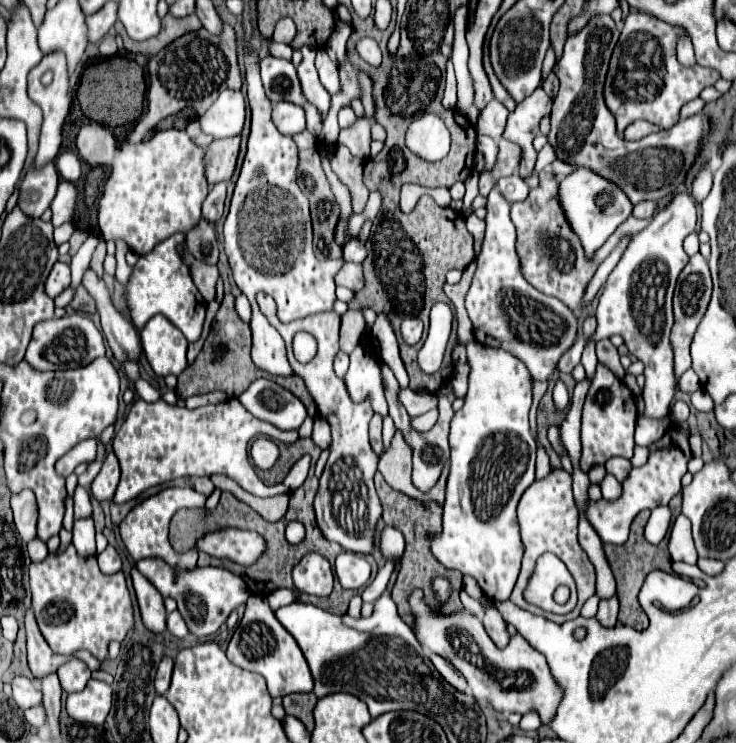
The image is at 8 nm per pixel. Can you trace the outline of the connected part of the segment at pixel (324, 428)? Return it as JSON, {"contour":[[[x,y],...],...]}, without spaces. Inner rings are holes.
{"contour":[[[318,416],[318,423],[314,423],[314,433],[312,433],[312,439],[314,443],[320,447],[320,449],[328,449],[331,444],[331,429],[325,419]]]}

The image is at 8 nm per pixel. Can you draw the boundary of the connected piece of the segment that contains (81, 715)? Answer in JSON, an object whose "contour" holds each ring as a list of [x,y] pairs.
{"contour":[[[90,679],[84,691],[70,693],[66,699],[68,715],[80,723],[92,725],[104,723],[110,705],[112,705],[112,687],[96,679]]]}

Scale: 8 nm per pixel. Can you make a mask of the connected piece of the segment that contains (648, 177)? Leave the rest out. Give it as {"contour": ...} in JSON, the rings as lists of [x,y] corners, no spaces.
{"contour":[[[610,15],[590,17],[590,21],[572,33],[564,45],[564,55],[556,63],[556,75],[560,79],[560,91],[554,97],[552,127],[548,141],[556,149],[558,159],[588,167],[602,177],[614,181],[630,197],[632,203],[652,199],[658,201],[666,195],[674,195],[686,181],[696,157],[702,151],[704,139],[712,131],[708,115],[698,113],[694,117],[678,121],[668,131],[658,131],[642,141],[624,141],[616,133],[616,121],[604,103],[604,81],[608,73],[610,55],[616,47],[620,31]]]}

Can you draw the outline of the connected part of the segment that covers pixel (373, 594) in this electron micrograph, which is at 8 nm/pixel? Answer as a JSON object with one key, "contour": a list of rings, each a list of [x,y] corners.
{"contour":[[[386,561],[384,565],[382,565],[382,569],[378,571],[378,575],[376,575],[376,579],[362,591],[362,599],[366,601],[366,603],[374,603],[384,591],[386,591],[386,583],[388,583],[388,579],[390,579],[390,575],[392,575],[392,569],[390,569],[390,561]]]}

